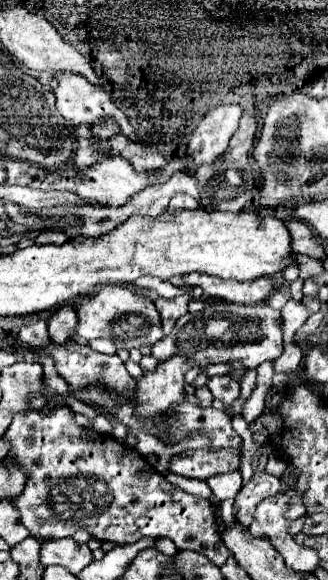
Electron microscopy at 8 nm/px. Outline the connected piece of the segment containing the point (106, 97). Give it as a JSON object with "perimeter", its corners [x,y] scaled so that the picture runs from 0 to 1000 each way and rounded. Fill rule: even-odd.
{"perimeter":[[[220,126],[183,129],[183,133],[177,133],[177,150],[165,153],[165,164],[171,164],[171,184],[177,184],[177,191],[189,195],[189,202],[207,209],[207,219],[244,219],[244,216],[280,219],[280,216],[317,212],[323,205],[341,205],[341,209],[360,212],[366,229],[372,229],[378,236],[390,236],[396,243],[421,243],[421,236],[415,236],[402,216],[390,212],[384,198],[341,178],[335,160],[317,157],[311,150],[299,150],[299,147],[280,147],[280,143],[256,140],[256,133],[220,129]]]}

